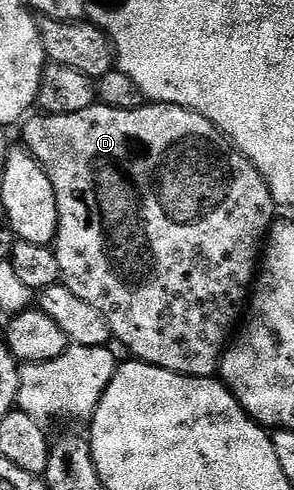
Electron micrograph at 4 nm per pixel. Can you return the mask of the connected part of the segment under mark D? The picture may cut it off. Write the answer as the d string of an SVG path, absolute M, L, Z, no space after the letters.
M98 102L75 114L36 115L30 115L24 121L26 124L21 136L25 139L22 140L24 147L41 163L41 168L51 178L51 186L55 190L55 251L65 287L71 290L71 294L83 298L83 302L91 302L95 310L102 312L109 319L109 330L115 340L144 364L154 364L178 372L180 376L216 377L221 366L221 357L225 355L226 347L246 311L259 271L259 261L263 256L263 245L275 223L273 195L267 182L261 177L261 172L240 150L233 147L229 137L224 136L206 116L178 104L146 102L140 108L123 110Z

